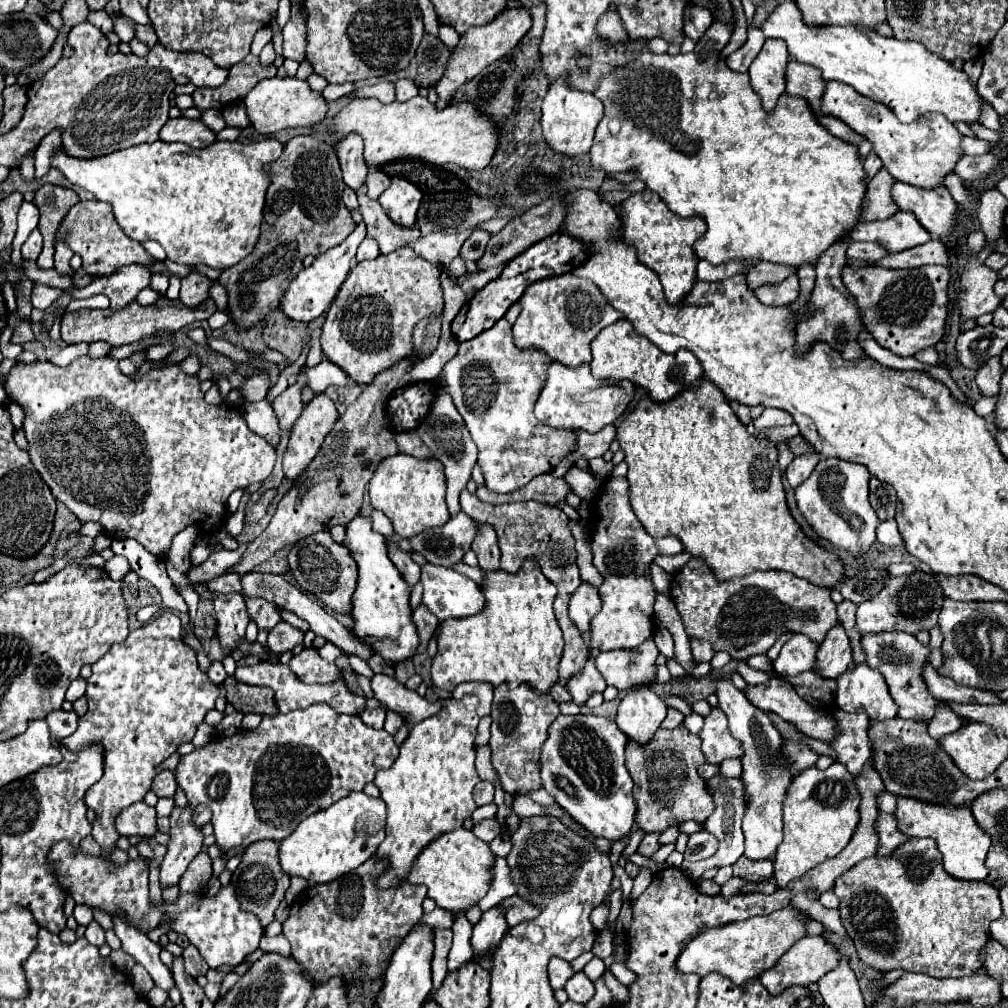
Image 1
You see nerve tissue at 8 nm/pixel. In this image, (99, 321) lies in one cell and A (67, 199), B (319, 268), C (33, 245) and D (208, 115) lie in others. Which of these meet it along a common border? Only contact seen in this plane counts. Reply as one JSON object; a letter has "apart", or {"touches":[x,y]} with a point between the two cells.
{"A":"apart","B":"apart","C":"apart","D":"apart"}

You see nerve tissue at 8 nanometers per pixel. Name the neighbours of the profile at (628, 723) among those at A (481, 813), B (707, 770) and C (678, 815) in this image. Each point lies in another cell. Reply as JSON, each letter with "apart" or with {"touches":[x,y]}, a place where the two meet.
{"A":"apart","B":"apart","C":{"touches":[644,742]}}

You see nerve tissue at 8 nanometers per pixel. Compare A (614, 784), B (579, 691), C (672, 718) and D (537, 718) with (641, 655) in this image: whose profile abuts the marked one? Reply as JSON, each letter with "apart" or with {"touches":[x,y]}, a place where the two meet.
{"A":"apart","B":{"touches":[599,671]},"C":"apart","D":"apart"}

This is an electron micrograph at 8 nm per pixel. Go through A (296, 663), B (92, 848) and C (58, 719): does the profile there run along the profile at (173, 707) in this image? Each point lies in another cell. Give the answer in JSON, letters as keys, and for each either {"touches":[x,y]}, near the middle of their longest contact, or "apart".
{"A":"apart","B":{"touches":[97,844]},"C":{"touches":[71,733]}}

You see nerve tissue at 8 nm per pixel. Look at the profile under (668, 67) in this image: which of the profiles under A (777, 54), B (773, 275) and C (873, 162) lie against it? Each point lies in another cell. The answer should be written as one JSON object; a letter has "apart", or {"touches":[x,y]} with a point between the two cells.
{"A":{"touches":[759,95]},"B":{"touches":[774,262]},"C":{"touches":[864,174]}}

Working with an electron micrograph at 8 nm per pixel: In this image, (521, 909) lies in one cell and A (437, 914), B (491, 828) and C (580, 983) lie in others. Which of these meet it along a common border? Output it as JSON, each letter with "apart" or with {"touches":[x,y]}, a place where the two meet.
{"A":"apart","B":"apart","C":"apart"}

